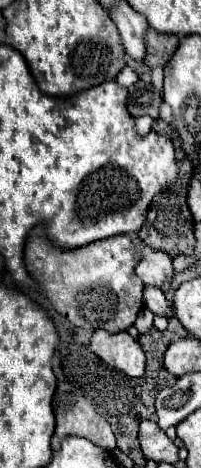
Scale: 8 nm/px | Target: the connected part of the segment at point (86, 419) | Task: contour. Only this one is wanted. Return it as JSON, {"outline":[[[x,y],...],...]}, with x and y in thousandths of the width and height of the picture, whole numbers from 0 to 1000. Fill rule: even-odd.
{"outline":[[[333,814],[284,823],[264,844],[274,882],[274,925],[254,934],[264,964],[294,964],[303,938],[323,929],[393,929],[443,938],[502,959],[572,959],[572,929],[512,887],[493,887],[463,865],[413,848],[413,840]]]}

